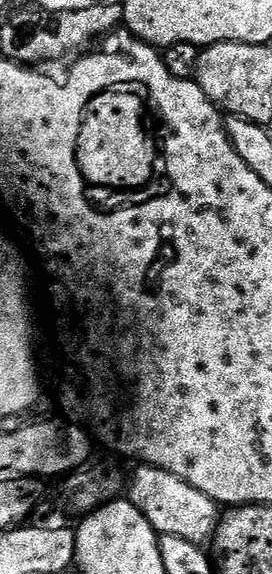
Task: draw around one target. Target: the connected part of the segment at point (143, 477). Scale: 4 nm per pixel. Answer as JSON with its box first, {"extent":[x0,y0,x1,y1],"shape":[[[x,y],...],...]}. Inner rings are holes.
{"extent":[126,464,222,544],"shape":[[[140,464],[135,468],[136,475],[132,478],[132,487],[128,494],[126,490],[126,498],[134,504],[134,508],[138,508],[138,512],[142,512],[142,516],[146,516],[146,520],[150,520],[157,535],[182,536],[182,540],[201,544],[211,543],[215,539],[222,510],[214,499],[186,484],[186,480],[157,466]]]}

